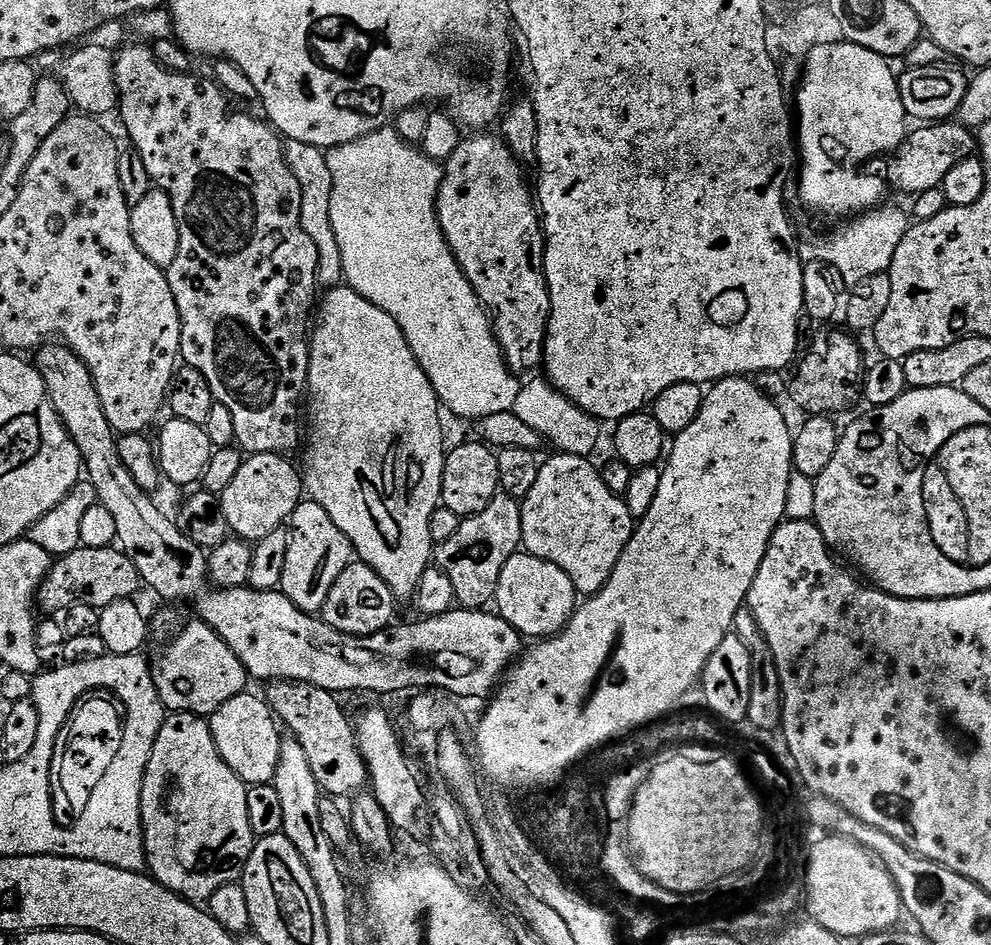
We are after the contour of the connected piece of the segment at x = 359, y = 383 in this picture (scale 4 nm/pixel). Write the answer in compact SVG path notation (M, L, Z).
M337 286L327 289L323 293L318 304L318 315L314 320L314 327L310 332L308 346L308 387L306 389L306 440L308 453L302 463L302 479L304 491L330 518L334 518L334 526L346 534L346 538L352 543L352 551L363 563L368 564L390 586L392 595L397 598L415 597L418 578L422 578L422 570L426 570L434 560L434 545L430 538L430 518L436 508L441 507L440 495L442 494L442 470L444 469L444 424L440 421L442 405L434 394L434 386L430 386L430 378L422 370L418 358L414 358L414 350L406 342L398 322L386 314L374 302L362 298L353 288Z

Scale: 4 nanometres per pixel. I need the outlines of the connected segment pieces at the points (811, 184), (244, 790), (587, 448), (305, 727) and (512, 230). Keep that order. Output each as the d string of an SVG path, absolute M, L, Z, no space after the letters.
M847 42L822 45L813 49L804 61L803 79L794 96L794 102L800 106L798 112L798 196L808 208L821 212L824 216L848 218L865 210L877 207L885 198L886 180L883 175L863 176L859 172L860 164L871 156L880 156L883 152L895 153L904 143L910 131L910 117L902 106L902 94L897 73L887 59L866 46Z
M193 712L165 715L164 725L162 730L158 730L158 738L146 766L140 803L147 871L152 879L193 902L207 902L218 886L239 881L258 839L250 830L250 814L246 814L248 790L249 785L238 778L238 774L234 774L218 754L212 725L205 717L196 716Z
M545 377L528 379L521 385L518 392L517 401L514 402L512 411L515 416L526 423L530 429L534 430L555 447L555 451L569 456L591 457L600 440L601 423L596 417L586 414L584 410L570 402L565 395L562 395L550 380Z
M274 680L267 685L266 699L269 708L278 717L279 723L306 750L310 771L316 781L332 796L347 797L355 789L368 784L368 771L364 759L356 748L356 731L353 721L348 720L344 708L333 693L313 684L297 680Z
M499 134L493 136L472 136L461 139L458 150L454 150L452 157L443 165L444 177L440 183L440 193L436 199L436 217L440 223L440 229L444 231L446 242L458 262L458 266L466 274L470 286L476 292L476 297L484 305L492 322L492 330L496 334L496 341L500 344L502 354L506 358L509 368L517 374L525 374L531 368L539 369L544 359L544 339L548 336L548 319L550 318L550 294L548 283L544 277L544 229L542 217L538 211L537 201L534 199L533 189L530 187L530 180L524 177L525 169L514 153L508 149L508 143Z

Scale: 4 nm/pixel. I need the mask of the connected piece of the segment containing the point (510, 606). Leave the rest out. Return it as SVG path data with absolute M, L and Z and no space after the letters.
M517 550L506 566L502 566L502 574L498 574L495 611L521 637L547 638L556 635L568 624L577 607L578 593L574 582L570 582L568 575L554 566L554 562Z

